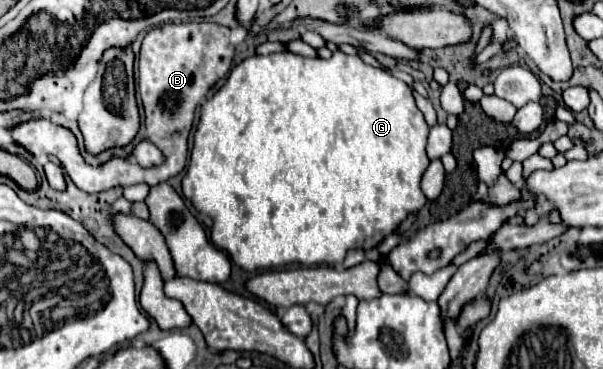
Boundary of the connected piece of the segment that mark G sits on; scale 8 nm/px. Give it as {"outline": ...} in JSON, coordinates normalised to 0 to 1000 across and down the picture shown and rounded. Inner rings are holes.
{"outline":[[[481,138],[451,144],[441,154],[421,149],[405,160],[398,176],[391,176],[381,192],[375,225],[335,285],[335,317],[322,371],[315,442],[302,485],[302,518],[305,534],[332,577],[352,588],[355,599],[348,631],[352,659],[371,686],[378,686],[381,702],[408,734],[454,729],[481,713],[564,718],[570,707],[574,680],[580,675],[607,680],[627,669],[640,637],[657,626],[657,615],[677,588],[677,577],[703,561],[706,534],[697,512],[697,491],[713,442],[706,425],[706,377],[710,377],[710,339],[703,328],[703,312],[687,279],[680,236],[640,192],[607,176],[597,154],[584,154],[567,138],[557,138],[547,160],[531,160],[531,154],[514,160],[514,154],[488,149]]]}

